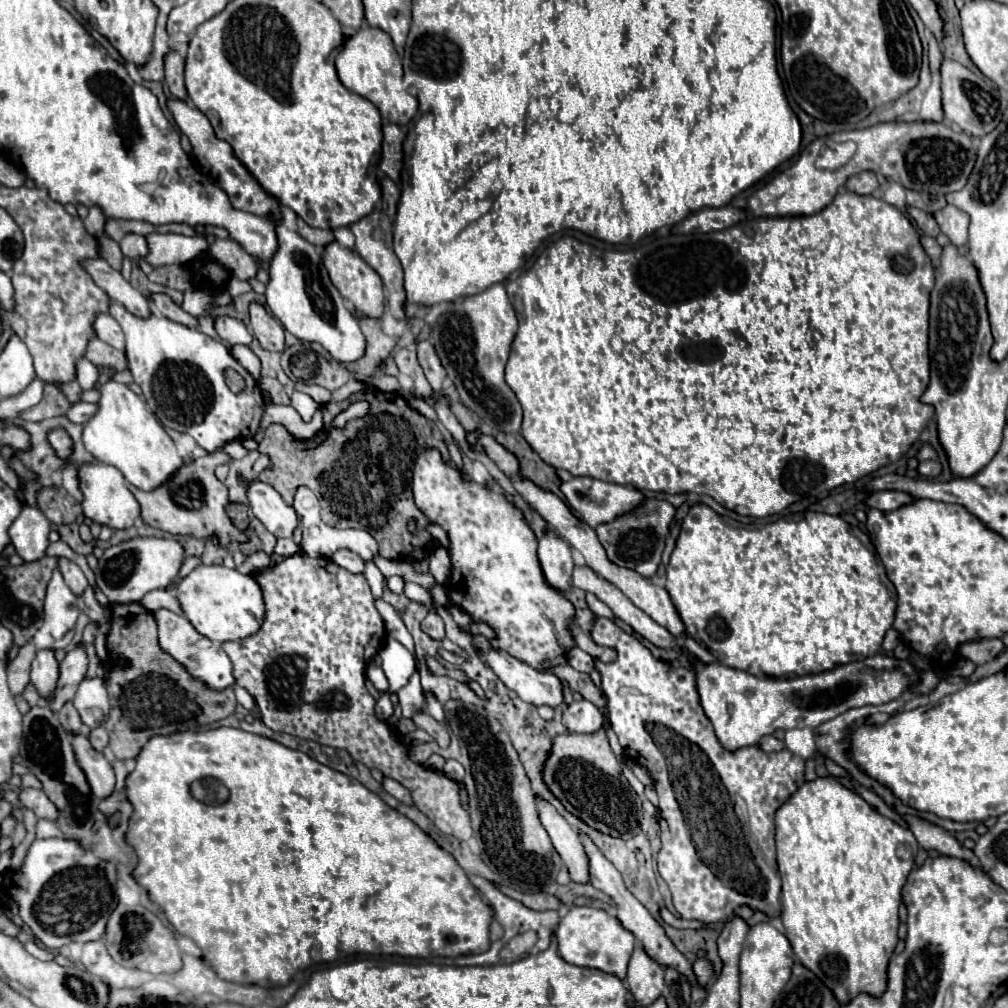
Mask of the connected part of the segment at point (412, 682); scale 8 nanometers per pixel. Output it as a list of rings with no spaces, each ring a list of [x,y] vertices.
[[[415,672],[409,678],[409,684],[403,686],[397,694],[399,694],[399,702],[401,702],[405,718],[411,718],[417,712],[423,712],[423,688],[419,682],[419,672]]]

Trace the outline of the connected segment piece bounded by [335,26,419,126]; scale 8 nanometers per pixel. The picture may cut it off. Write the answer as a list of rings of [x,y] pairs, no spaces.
[[[363,26],[361,30],[357,30],[355,36],[345,40],[345,44],[341,46],[341,50],[337,54],[335,66],[337,66],[339,80],[343,82],[343,86],[347,90],[367,98],[369,102],[373,102],[379,108],[381,116],[385,116],[389,122],[393,122],[397,126],[407,126],[411,122],[411,118],[417,112],[419,100],[413,92],[407,92],[401,60],[395,52],[393,40],[387,32],[381,32],[379,28]]]

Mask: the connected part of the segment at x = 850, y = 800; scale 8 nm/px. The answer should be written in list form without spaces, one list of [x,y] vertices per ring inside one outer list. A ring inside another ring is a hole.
[[[835,776],[803,782],[803,786],[777,808],[775,826],[777,864],[783,880],[781,920],[795,956],[833,990],[841,1004],[849,1002],[859,992],[879,996],[885,990],[885,968],[897,944],[901,888],[913,868],[913,858],[899,858],[897,848],[907,846],[911,854],[917,854],[919,844],[913,832],[875,812]]]

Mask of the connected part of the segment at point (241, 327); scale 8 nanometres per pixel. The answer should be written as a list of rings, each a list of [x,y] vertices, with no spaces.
[[[229,316],[217,318],[215,330],[221,336],[221,340],[225,340],[231,346],[235,346],[235,344],[249,346],[251,340],[253,340],[253,334],[249,332],[249,328],[241,320],[235,320],[235,318],[229,318]]]

